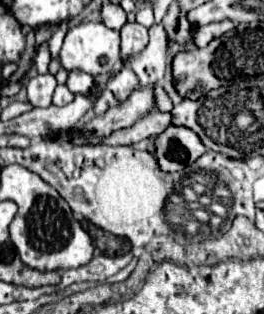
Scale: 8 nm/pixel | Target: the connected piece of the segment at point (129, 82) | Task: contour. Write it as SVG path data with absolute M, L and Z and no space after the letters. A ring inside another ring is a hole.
M131 67L127 69L121 69L109 83L107 83L107 89L113 91L115 99L117 101L125 101L129 97L131 91L135 91L139 87L139 81L137 81L137 75L131 71Z

